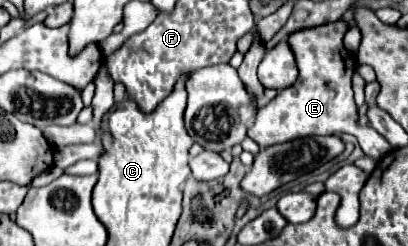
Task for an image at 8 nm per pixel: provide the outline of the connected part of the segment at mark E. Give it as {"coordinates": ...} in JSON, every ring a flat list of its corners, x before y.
{"coordinates":[[344,19,334,23,300,29,288,37,288,43,296,55,296,63,300,67,300,75,294,85,278,91,278,95,264,107,258,109,254,125,248,129,248,137,252,137,260,147,286,143,304,135,354,135,368,157,380,159,389,153,390,143,374,129,362,127,359,133,359,111,352,97,352,73,356,65,356,57,346,51,342,37,348,31]]}

